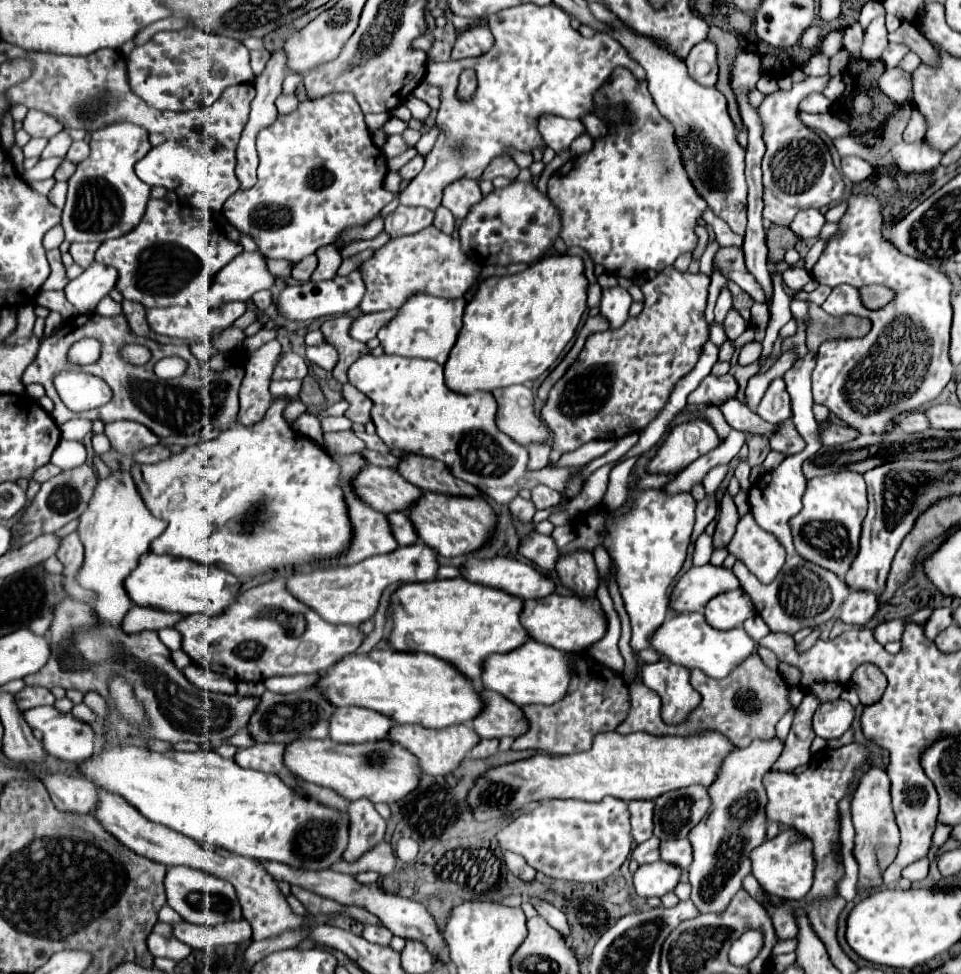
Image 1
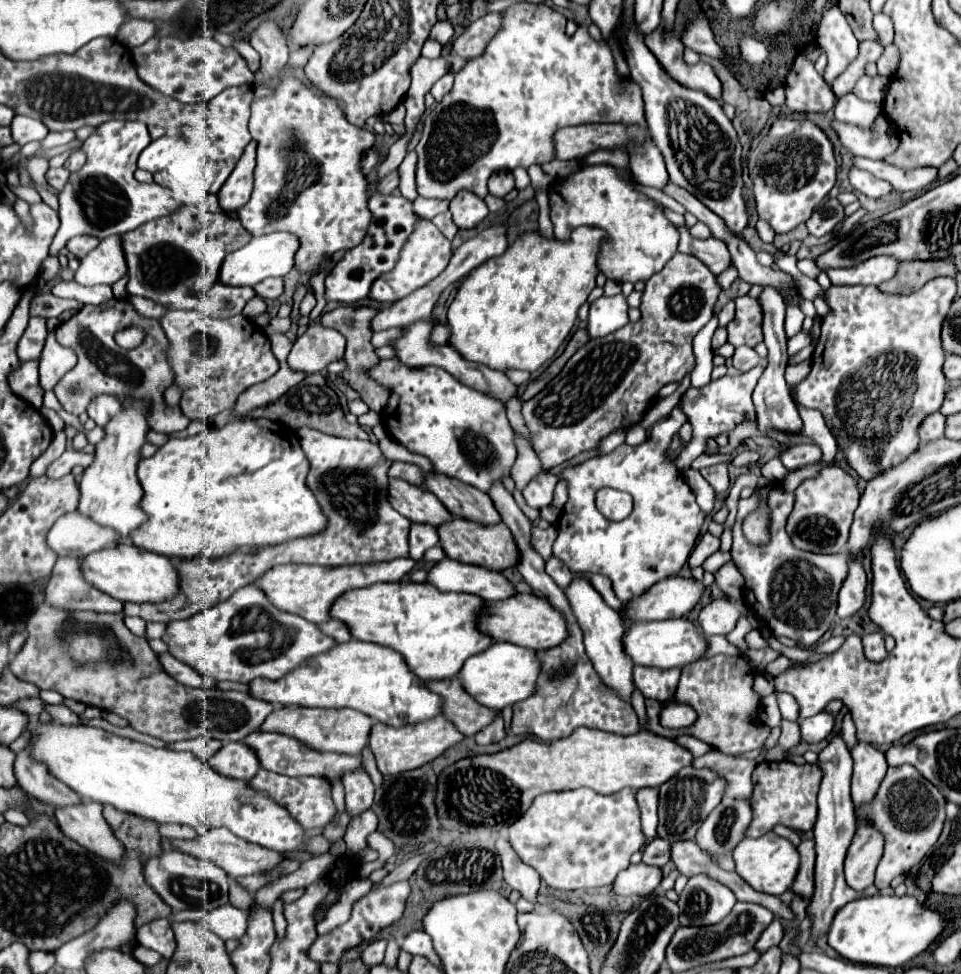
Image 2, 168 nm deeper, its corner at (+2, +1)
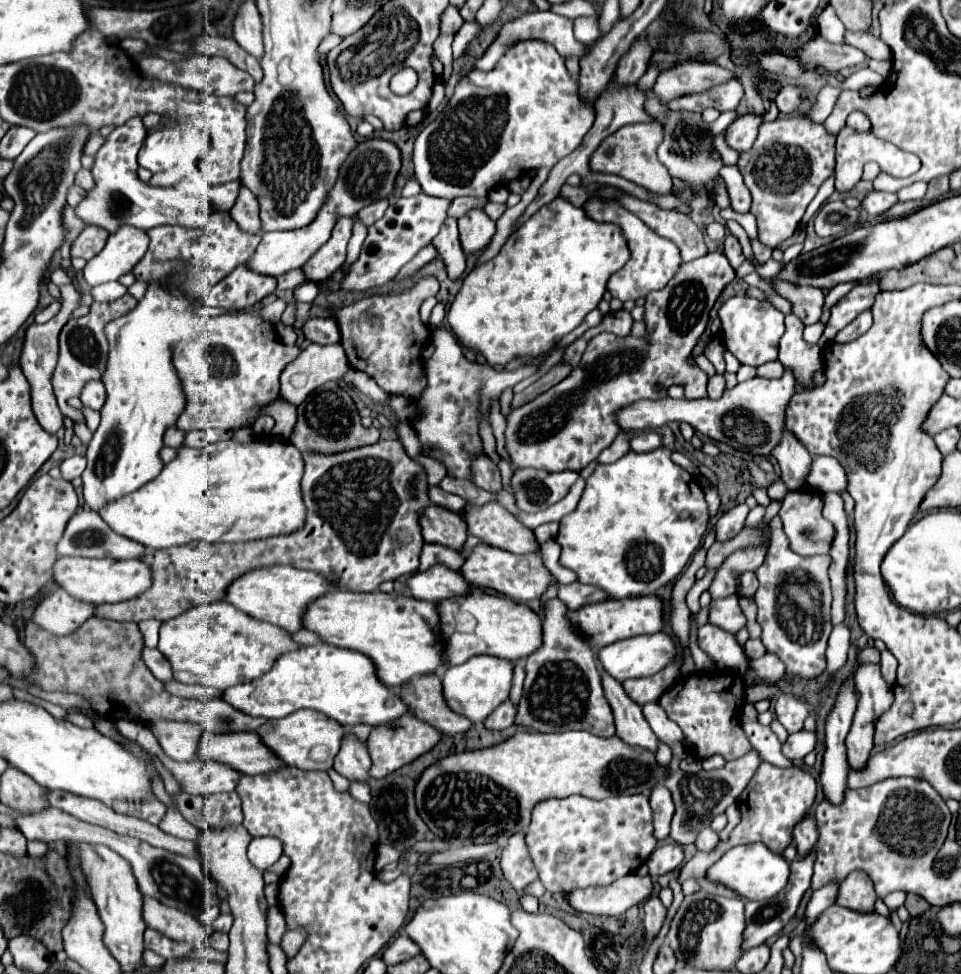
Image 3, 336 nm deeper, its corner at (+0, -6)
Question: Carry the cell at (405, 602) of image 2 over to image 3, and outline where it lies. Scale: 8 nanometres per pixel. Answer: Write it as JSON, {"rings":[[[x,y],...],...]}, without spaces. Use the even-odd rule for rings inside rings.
{"rings":[[[333,591],[307,607],[307,615],[303,615],[303,629],[317,633],[323,643],[367,655],[375,661],[375,673],[379,679],[393,689],[413,677],[443,669],[441,645],[437,639],[431,643],[431,633],[439,629],[435,603],[383,591]]]}

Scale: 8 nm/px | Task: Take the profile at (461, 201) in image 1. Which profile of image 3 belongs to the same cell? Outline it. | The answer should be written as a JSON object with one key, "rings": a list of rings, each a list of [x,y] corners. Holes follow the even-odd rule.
{"rings":[[[473,209],[459,219],[459,239],[467,255],[487,247],[493,235],[495,221],[491,221],[483,209]]]}

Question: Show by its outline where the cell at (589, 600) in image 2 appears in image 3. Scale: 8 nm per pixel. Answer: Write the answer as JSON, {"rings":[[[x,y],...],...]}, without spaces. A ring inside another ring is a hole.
{"rings":[[[601,671],[601,679],[603,679],[605,697],[613,709],[617,737],[623,739],[627,745],[637,745],[637,747],[643,747],[643,749],[655,753],[659,739],[647,725],[641,707],[627,697],[627,693],[623,691],[623,687],[617,679],[613,679],[605,671]]]}

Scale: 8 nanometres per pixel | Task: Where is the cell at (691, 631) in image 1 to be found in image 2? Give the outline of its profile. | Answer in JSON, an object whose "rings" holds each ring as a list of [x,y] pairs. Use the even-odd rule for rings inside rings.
{"rings":[[[685,616],[659,622],[637,622],[623,636],[623,646],[635,664],[655,666],[655,668],[683,668],[687,664],[705,658],[709,650],[709,642],[703,636],[701,628],[695,626],[691,620],[687,620]]]}

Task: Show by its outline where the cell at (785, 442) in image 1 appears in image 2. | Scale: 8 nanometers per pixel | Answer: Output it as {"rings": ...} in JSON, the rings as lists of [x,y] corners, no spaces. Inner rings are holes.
{"rings":[[[799,444],[799,446],[785,446],[779,454],[779,460],[789,470],[803,468],[807,464],[815,464],[821,460],[821,448],[815,444]]]}

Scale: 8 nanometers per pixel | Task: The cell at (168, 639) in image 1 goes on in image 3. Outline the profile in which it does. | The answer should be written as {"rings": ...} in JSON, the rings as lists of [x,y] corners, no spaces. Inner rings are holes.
{"rings":[[[149,619],[149,621],[139,623],[139,631],[143,633],[143,639],[145,639],[145,645],[147,647],[157,647],[159,627],[161,627],[161,621],[155,621],[155,619]]]}

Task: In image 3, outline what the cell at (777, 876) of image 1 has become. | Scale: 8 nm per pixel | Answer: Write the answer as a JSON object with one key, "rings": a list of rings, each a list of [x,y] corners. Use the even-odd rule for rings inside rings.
{"rings":[[[747,843],[729,849],[717,863],[713,863],[713,867],[707,869],[705,877],[711,883],[719,883],[745,899],[761,901],[777,895],[787,885],[789,863],[781,855],[771,853],[763,843]]]}

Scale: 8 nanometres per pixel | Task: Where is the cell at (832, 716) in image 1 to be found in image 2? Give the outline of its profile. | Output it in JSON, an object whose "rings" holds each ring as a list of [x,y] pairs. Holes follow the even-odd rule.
{"rings":[[[819,712],[817,716],[811,716],[811,718],[805,718],[799,722],[799,728],[801,728],[801,738],[803,742],[821,742],[825,740],[833,728],[835,728],[835,716],[831,712]]]}

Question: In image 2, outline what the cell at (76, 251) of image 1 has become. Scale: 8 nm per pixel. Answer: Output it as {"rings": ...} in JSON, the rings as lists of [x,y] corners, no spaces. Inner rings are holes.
{"rings":[[[75,236],[75,238],[69,240],[67,250],[69,250],[71,254],[75,254],[79,260],[83,260],[83,258],[87,256],[87,252],[93,250],[97,244],[99,244],[99,240],[93,238],[93,236]]]}

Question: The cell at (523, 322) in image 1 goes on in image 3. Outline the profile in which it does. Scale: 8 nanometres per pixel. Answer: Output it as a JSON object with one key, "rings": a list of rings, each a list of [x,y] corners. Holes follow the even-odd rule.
{"rings":[[[555,199],[547,207],[541,207],[527,223],[517,227],[491,261],[475,267],[463,279],[447,313],[447,321],[459,341],[465,347],[483,353],[489,365],[507,365],[519,355],[537,357],[539,353],[549,353],[563,335],[581,325],[589,311],[597,309],[609,275],[617,273],[627,259],[629,249],[619,225],[593,221],[581,207],[575,207],[565,199]]]}

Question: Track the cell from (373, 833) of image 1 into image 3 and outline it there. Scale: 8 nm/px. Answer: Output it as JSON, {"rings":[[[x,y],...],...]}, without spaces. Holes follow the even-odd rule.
{"rings":[[[351,731],[343,737],[341,749],[335,757],[335,771],[339,771],[349,781],[367,781],[369,779],[371,759],[365,743],[361,743]]]}

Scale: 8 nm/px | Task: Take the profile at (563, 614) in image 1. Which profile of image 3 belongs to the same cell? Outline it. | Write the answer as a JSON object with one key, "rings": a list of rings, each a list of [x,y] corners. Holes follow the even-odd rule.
{"rings":[[[475,587],[471,595],[459,595],[459,599],[445,599],[437,605],[439,611],[439,643],[443,651],[445,667],[461,665],[473,655],[493,655],[509,661],[517,661],[529,657],[541,645],[541,619],[527,605],[515,603],[509,597],[497,597]],[[461,613],[469,613],[475,619],[473,631],[461,631],[457,627],[457,617]]]}

